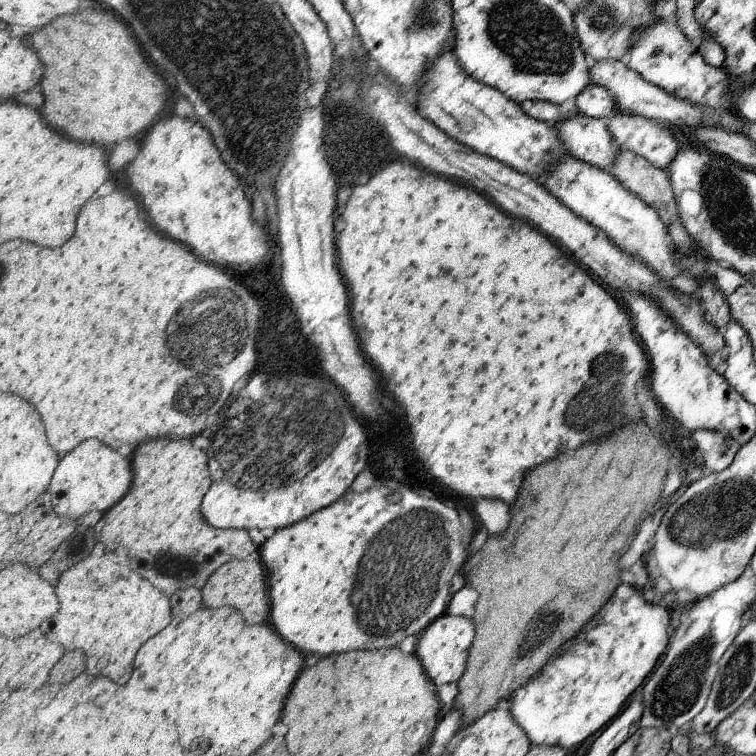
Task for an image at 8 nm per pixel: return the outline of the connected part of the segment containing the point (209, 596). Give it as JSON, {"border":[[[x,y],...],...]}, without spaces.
{"border":[[[259,557],[244,560],[230,560],[220,566],[203,589],[204,606],[208,608],[232,607],[244,612],[244,620],[249,625],[266,623],[270,614],[270,597],[268,594],[267,574]]]}

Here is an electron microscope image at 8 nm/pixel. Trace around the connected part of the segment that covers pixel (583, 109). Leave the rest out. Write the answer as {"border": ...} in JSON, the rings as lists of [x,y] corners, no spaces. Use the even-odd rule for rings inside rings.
{"border":[[[593,83],[584,88],[579,96],[576,96],[572,105],[579,113],[602,120],[602,118],[608,118],[612,114],[616,103],[614,96],[604,86]]]}

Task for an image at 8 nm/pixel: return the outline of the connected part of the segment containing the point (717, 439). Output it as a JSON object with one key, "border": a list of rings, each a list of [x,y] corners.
{"border":[[[704,428],[694,430],[690,433],[690,436],[696,440],[702,456],[704,456],[707,474],[722,472],[724,468],[728,468],[741,447],[741,444],[732,440],[732,436],[712,432],[712,430],[704,430]]]}

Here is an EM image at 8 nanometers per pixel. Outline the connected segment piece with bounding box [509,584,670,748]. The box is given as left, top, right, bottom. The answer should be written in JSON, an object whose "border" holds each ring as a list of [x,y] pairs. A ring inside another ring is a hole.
{"border":[[[622,584],[608,598],[608,604],[592,618],[574,640],[568,640],[560,650],[546,662],[542,672],[532,678],[526,686],[512,692],[509,700],[512,702],[511,714],[516,724],[524,728],[528,740],[536,746],[560,746],[570,748],[594,732],[602,730],[610,720],[618,716],[618,710],[629,702],[628,698],[636,692],[636,688],[646,680],[652,668],[658,664],[658,658],[667,651],[668,643],[668,612],[660,606],[652,606],[642,600],[638,592],[630,584]]]}

